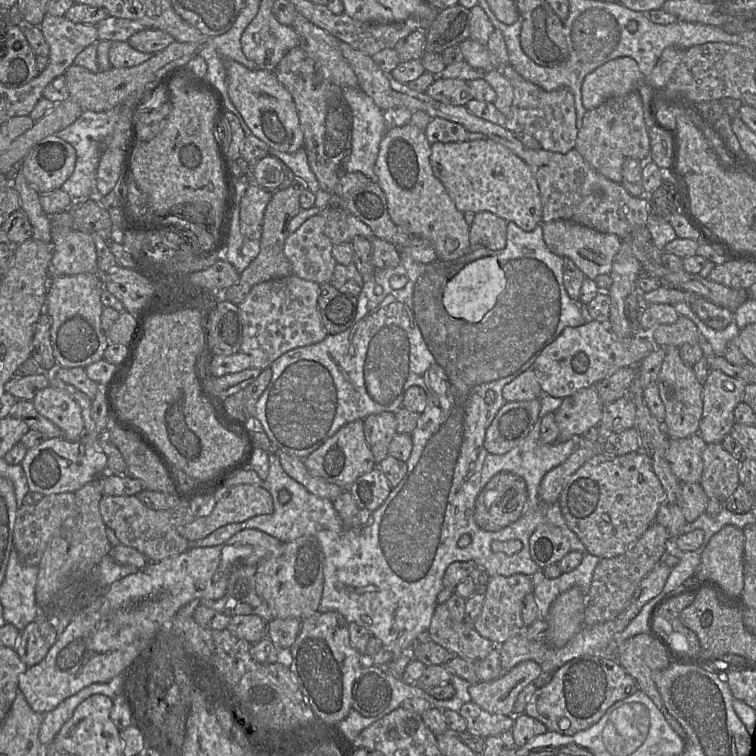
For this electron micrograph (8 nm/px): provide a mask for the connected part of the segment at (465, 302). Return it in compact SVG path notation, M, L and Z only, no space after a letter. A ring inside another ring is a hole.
M482 257L467 264L445 286L443 304L447 312L454 318L477 323L490 311L500 292L505 288L507 279L497 258Z

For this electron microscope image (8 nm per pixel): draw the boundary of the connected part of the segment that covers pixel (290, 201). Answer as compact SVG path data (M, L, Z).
M294 179L289 187L274 192L264 212L263 229L260 239L260 252L250 265L240 273L238 281L221 293L221 298L235 305L244 301L250 290L257 284L288 277L292 274L292 268L284 255L284 244L288 233L290 221L300 212L300 195L307 189L301 179Z

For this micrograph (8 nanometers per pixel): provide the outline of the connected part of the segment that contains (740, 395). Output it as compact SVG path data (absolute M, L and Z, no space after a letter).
M711 370L703 384L699 435L707 443L722 443L735 424L734 410L744 400L746 383L721 370Z

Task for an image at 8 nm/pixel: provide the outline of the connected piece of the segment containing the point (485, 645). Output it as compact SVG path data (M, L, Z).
M447 602L436 606L428 634L432 641L454 656L470 661L484 659L495 646L493 642L482 637L473 625L455 621L451 617Z

